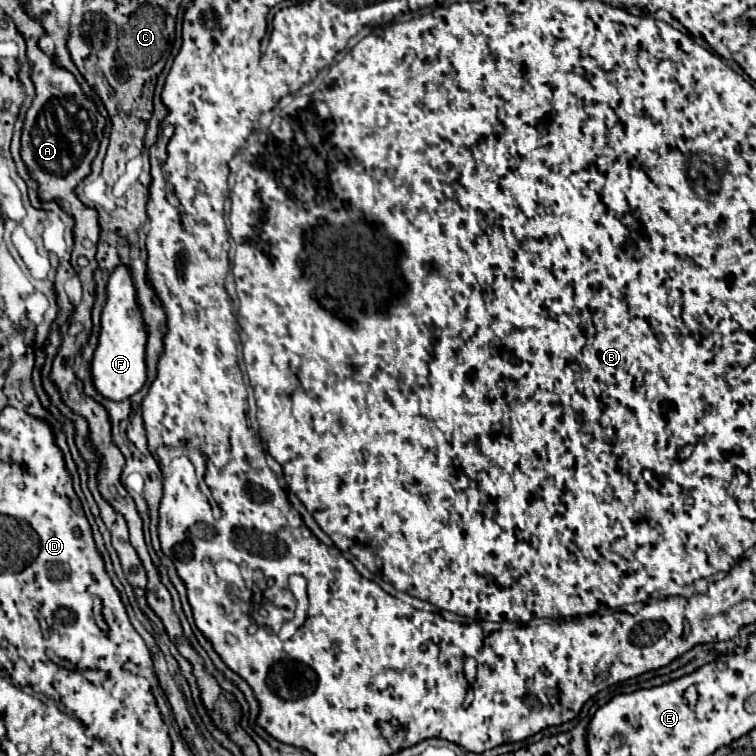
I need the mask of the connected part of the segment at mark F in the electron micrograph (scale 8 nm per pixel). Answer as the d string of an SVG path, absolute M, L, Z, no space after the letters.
M116 268L112 272L106 286L106 304L100 316L100 334L98 344L90 364L92 384L108 400L120 402L134 396L146 380L146 364L144 364L144 344L146 332L140 316L140 308L136 304L136 290L132 278L128 276L128 268Z

